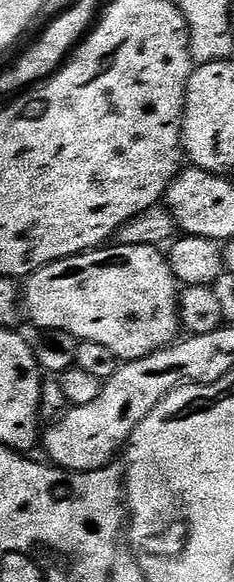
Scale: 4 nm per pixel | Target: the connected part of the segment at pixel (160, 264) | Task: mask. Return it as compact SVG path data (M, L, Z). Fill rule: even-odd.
M114 243L43 266L24 281L23 308L34 329L63 330L78 342L99 342L99 346L107 346L107 350L122 362L155 354L174 343L181 328L179 285L169 265L169 257L161 248L151 246Z

